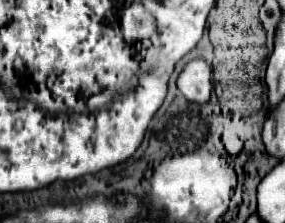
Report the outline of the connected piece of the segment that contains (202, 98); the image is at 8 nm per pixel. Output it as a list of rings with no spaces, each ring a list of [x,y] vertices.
[[[203,58],[187,62],[177,78],[177,88],[189,102],[205,104],[211,94],[211,66]]]

